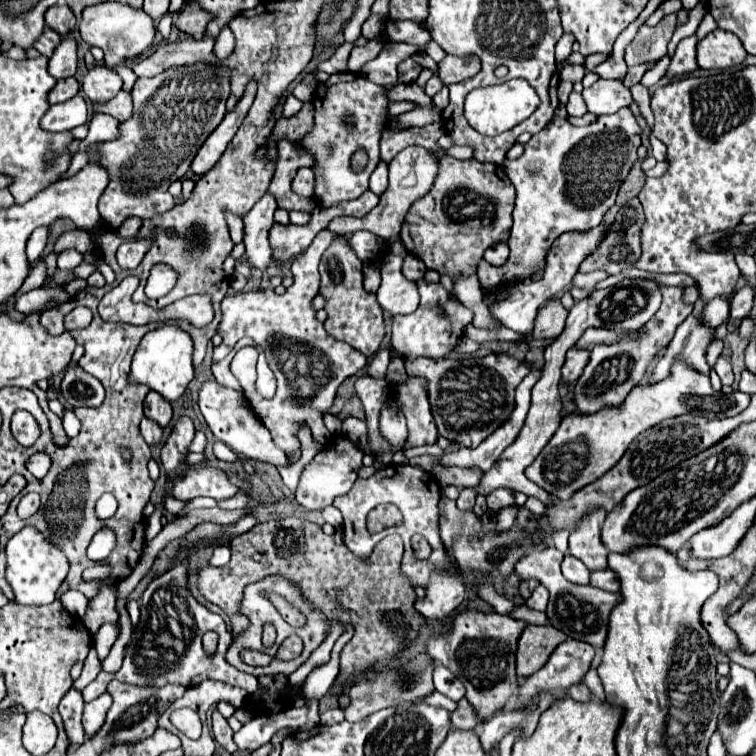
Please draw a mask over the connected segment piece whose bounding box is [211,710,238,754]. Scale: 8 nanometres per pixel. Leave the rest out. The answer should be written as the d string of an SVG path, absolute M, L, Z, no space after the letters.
M215 710L213 716L211 716L211 722L213 722L213 736L215 736L215 740L217 740L227 752L235 754L238 747L235 746L235 742L233 742L233 730L229 728L227 720Z

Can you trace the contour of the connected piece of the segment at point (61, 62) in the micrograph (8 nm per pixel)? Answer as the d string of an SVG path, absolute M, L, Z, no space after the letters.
M67 36L55 48L55 54L49 58L49 74L53 78L69 78L75 76L77 70L77 40Z

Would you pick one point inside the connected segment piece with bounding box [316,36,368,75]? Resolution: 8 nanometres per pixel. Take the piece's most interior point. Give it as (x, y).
(337, 63)

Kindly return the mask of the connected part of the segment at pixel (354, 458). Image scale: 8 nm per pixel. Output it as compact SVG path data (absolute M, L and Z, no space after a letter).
M339 436L333 438L331 446L323 452L319 452L301 472L301 480L295 492L295 500L307 508L307 510L323 510L325 506L329 506L337 496L347 494L353 486L353 482L357 480L357 470L363 464L363 454L361 450L357 450L347 438Z

